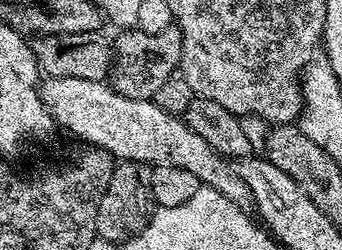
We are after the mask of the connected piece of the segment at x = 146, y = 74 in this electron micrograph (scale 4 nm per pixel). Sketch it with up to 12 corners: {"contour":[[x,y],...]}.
{"contour":[[124,29],[110,83],[153,100],[177,74],[184,32]]}

